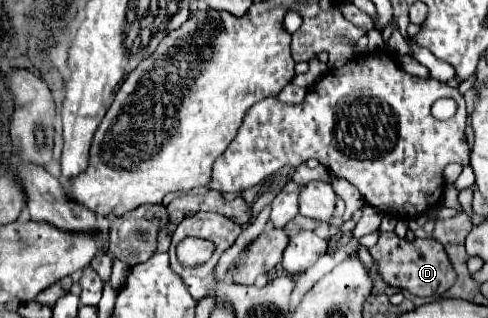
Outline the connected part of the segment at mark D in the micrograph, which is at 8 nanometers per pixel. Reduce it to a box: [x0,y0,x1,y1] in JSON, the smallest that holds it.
[368,232,456,296]

